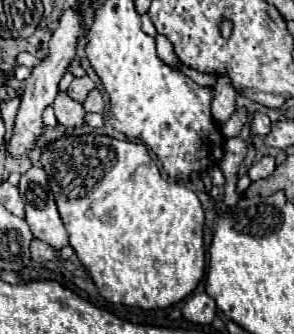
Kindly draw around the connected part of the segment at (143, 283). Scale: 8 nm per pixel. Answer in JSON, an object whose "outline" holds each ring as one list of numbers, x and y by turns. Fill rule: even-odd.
{"outline":[[85,133,85,143,81,135,63,135,55,141,51,141,45,151,41,153,41,167,45,169,47,177,49,177,49,187,51,193,55,197,59,215,65,223,65,229,69,233,69,243,75,249,79,261,87,267,91,279,95,281,99,293,111,301,111,303,121,303,121,305,129,305,129,307,141,307,141,309,163,309,169,307,173,303,179,303,181,299,185,299,201,281,203,273,205,273,205,249,203,249,203,207,197,195,183,183,179,181,163,181,161,173,157,169,157,163,151,159,147,147,143,143,131,143,131,141,119,141,107,135,93,135,93,133]]}

